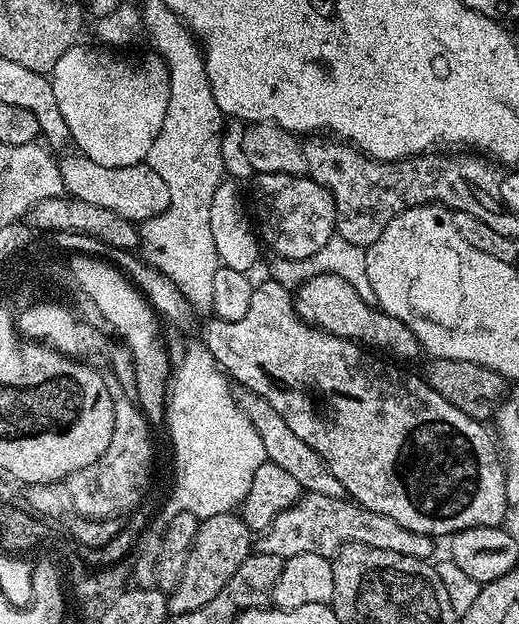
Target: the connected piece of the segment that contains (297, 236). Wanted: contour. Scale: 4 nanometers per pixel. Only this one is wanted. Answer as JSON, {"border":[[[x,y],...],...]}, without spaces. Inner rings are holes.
{"border":[[[255,174],[253,209],[258,209],[258,218],[262,221],[263,230],[260,238],[279,258],[304,260],[311,258],[330,238],[335,237],[338,225],[336,204],[328,192],[309,176],[293,174]]]}

